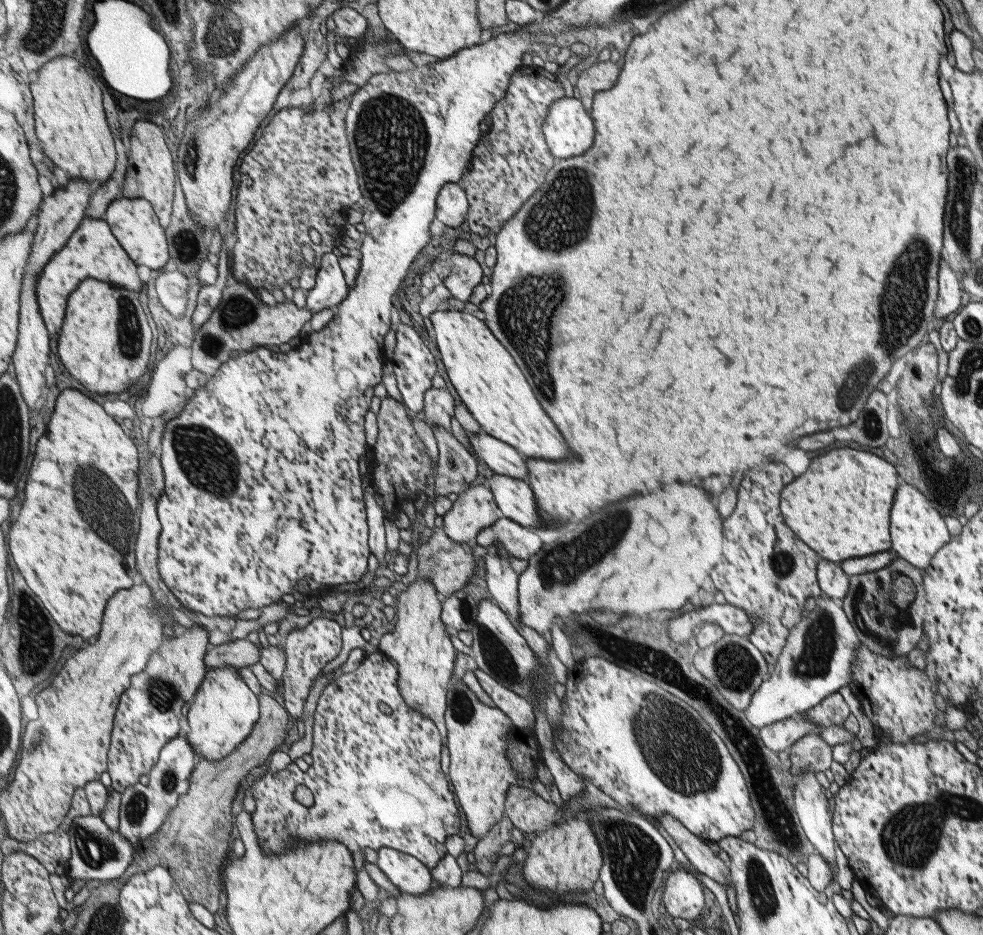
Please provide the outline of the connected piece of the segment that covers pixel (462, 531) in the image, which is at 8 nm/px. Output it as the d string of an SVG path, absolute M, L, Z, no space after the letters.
M487 484L473 486L458 496L443 517L445 533L454 543L473 544L477 534L498 521L498 506Z

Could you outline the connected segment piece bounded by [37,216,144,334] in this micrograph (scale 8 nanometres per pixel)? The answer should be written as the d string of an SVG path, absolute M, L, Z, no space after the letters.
M86 217L69 243L46 265L38 285L38 298L47 327L52 334L60 334L67 320L70 298L88 278L97 278L136 292L144 290L138 263L116 236L115 229L104 219Z

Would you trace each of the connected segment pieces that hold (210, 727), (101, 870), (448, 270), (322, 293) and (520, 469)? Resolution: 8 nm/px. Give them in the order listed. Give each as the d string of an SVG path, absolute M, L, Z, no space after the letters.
M235 666L213 668L190 707L186 735L200 757L210 761L222 761L238 751L248 742L262 716L260 696L252 690L239 670Z
M79 816L71 830L73 857L70 879L81 878L89 885L106 880L116 880L126 874L136 856L136 846L123 833L114 831L101 816Z
M454 252L440 256L429 267L441 278L443 285L451 292L451 297L464 303L470 300L472 290L481 283L483 276L482 268L474 257Z
M329 252L323 256L316 288L307 292L307 306L315 313L326 308L337 311L348 299L351 289L341 265L341 255L338 252Z
M467 432L476 456L485 462L492 473L527 481L525 457L513 446L487 434Z

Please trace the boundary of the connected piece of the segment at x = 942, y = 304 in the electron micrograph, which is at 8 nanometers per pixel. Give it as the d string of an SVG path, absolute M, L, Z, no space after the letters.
M946 261L940 263L940 296L939 300L936 303L936 316L939 317L947 317L952 312L956 312L956 310L960 310L962 307L962 288L961 282L957 277L957 274L952 272L952 267L950 263Z

